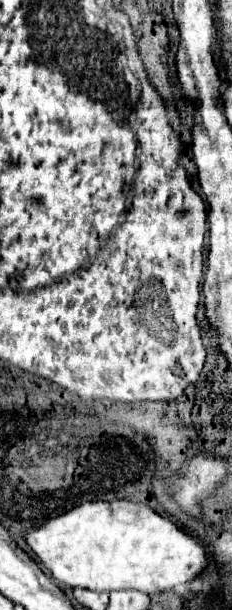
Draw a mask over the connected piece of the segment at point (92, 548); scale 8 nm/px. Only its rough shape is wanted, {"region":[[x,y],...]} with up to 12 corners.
{"region":[[85,502],[29,532],[57,582],[165,592],[209,566],[147,504]]}

